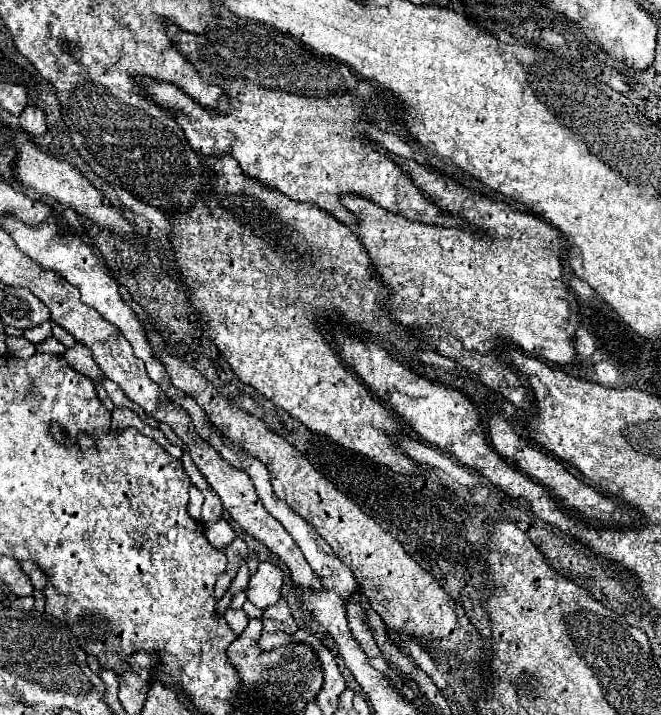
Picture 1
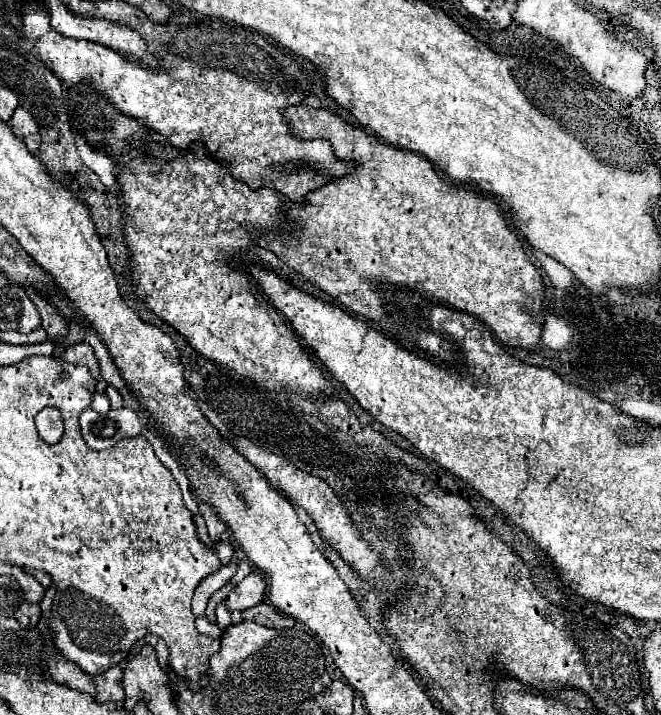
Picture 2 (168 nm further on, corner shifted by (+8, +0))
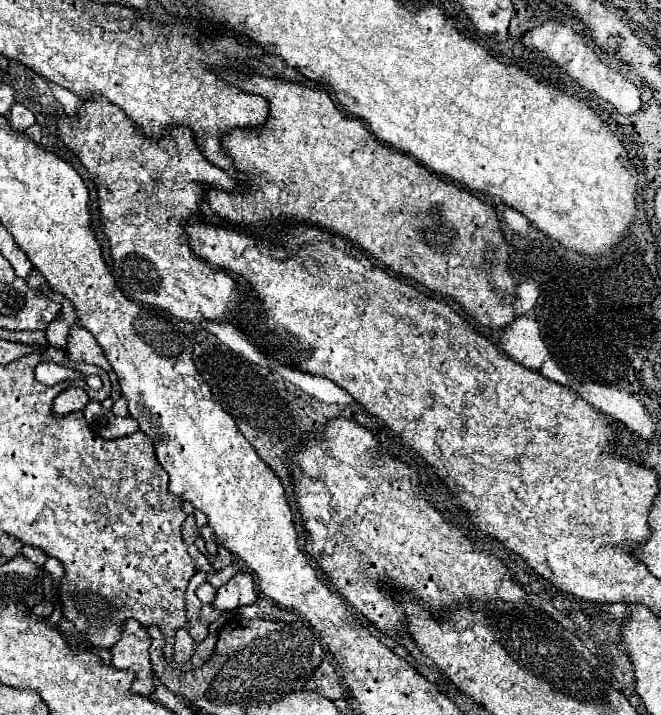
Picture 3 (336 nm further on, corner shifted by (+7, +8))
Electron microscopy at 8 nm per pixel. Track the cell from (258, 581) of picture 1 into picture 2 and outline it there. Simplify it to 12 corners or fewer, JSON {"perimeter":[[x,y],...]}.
{"perimeter":[[251,572],[225,598],[229,610],[247,610],[263,602],[267,580]]}

